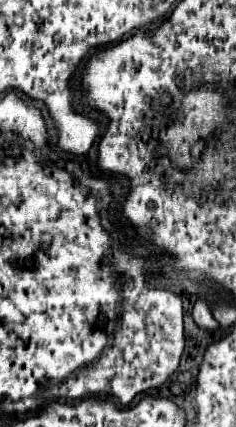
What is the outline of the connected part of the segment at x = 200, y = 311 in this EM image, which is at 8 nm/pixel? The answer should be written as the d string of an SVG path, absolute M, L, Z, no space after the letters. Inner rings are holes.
M201 297L201 299L197 299L197 303L195 303L195 307L193 307L191 315L193 315L195 323L197 323L199 327L207 329L207 331L215 331L215 329L219 327L219 323L215 321L215 317L211 315L211 307L209 307L207 299L203 299L203 297Z

